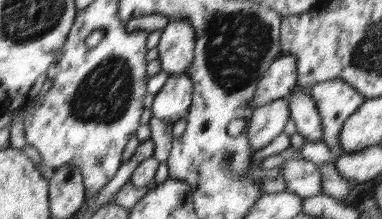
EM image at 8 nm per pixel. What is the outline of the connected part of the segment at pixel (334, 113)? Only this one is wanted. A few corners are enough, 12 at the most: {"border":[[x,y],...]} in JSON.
{"border":[[342,80],[314,84],[313,100],[323,121],[321,141],[342,156],[338,136],[365,103]]}

